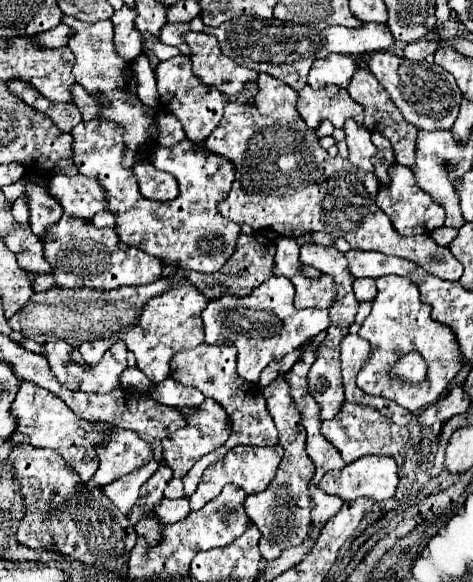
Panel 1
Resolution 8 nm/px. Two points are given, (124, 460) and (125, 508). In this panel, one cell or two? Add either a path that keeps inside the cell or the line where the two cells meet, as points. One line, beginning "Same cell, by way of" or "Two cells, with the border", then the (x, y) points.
Two cells, with the border (103, 489), (104, 486), (118, 481), (118, 478), (126, 477), (128, 474), (142, 469), (153, 459)

